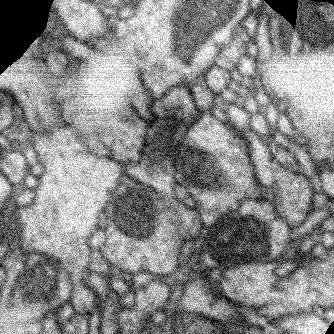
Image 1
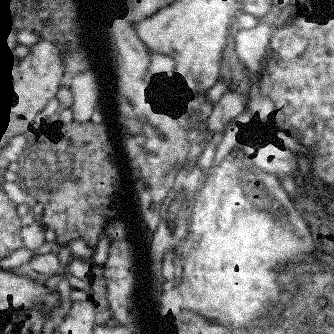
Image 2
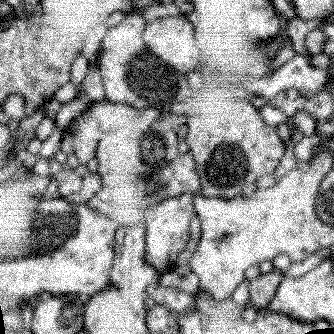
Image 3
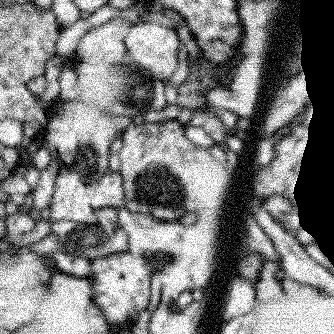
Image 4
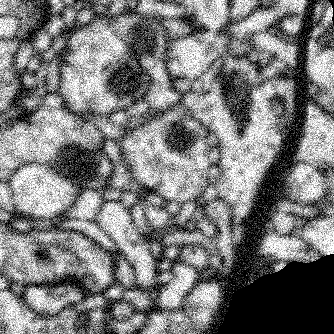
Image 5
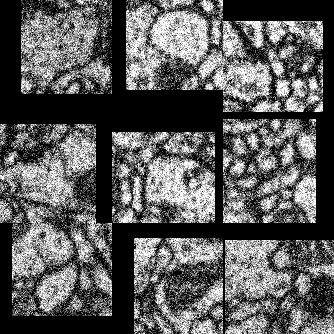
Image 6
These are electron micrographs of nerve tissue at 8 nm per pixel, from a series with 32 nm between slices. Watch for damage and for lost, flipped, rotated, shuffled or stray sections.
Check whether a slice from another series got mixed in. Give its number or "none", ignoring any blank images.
2

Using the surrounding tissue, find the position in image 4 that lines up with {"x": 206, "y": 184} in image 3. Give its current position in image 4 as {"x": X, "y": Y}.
{"x": 131, "y": 201}

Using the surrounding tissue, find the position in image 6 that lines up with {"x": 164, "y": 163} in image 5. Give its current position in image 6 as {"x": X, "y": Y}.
{"x": 181, "y": 187}

